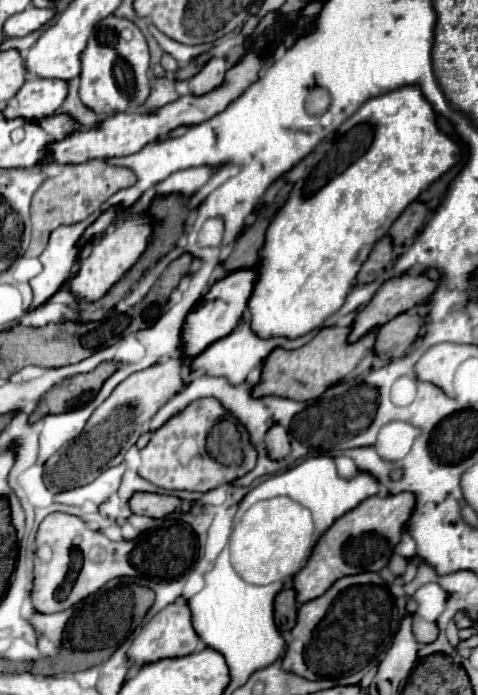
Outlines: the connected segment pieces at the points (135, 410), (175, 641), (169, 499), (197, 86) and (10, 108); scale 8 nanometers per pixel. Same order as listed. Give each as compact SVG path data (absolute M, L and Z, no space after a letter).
M169 359L165 363L153 365L145 371L129 375L121 381L113 393L93 411L89 417L83 433L69 445L59 449L53 457L45 463L43 481L51 493L61 493L67 489L75 489L79 485L87 485L97 479L105 469L115 467L123 461L123 455L141 433L147 431L151 417L175 395L183 389L181 381L181 359Z
M175 601L171 605L167 605L165 609L161 609L141 631L137 637L133 637L131 647L127 651L129 655L129 663L133 669L141 667L141 665L149 665L155 663L159 659L167 659L167 657L185 657L191 655L195 651L199 651L203 647L201 639L197 637L197 633L193 631L191 625L191 613L185 601Z
M137 493L129 499L129 507L133 513L137 515L145 515L145 517L153 517L153 519L161 519L169 513L175 511L175 507L179 505L179 499L173 495L157 495L157 493Z
M221 57L209 59L209 61L205 63L205 67L203 67L197 75L193 75L193 77L189 79L191 93L203 95L203 93L219 87L219 85L223 83L223 79L225 79L225 71L227 71L227 69L229 69L229 65L227 65L225 59L221 59Z
M35 79L27 81L19 93L7 101L3 117L41 119L55 113L67 97L69 83L65 79Z

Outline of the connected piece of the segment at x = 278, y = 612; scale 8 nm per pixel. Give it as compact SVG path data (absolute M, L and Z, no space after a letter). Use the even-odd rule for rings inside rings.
M285 587L275 597L275 623L279 631L291 631L293 623L297 619L297 601L295 591L291 587Z

